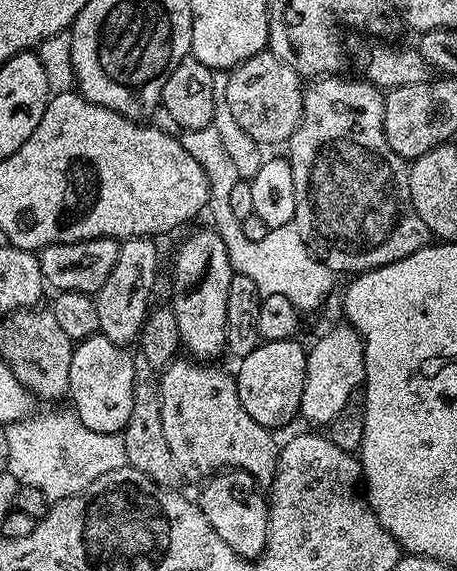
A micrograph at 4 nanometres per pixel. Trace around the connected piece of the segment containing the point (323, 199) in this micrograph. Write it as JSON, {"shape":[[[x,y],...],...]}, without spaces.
{"shape":[[[321,76],[304,87],[303,116],[299,128],[295,128],[288,140],[287,157],[291,176],[295,176],[293,222],[303,240],[332,271],[358,275],[411,256],[411,252],[430,245],[431,235],[417,214],[401,214],[403,180],[408,179],[409,162],[387,144],[383,132],[382,91],[368,80],[345,77]]]}

